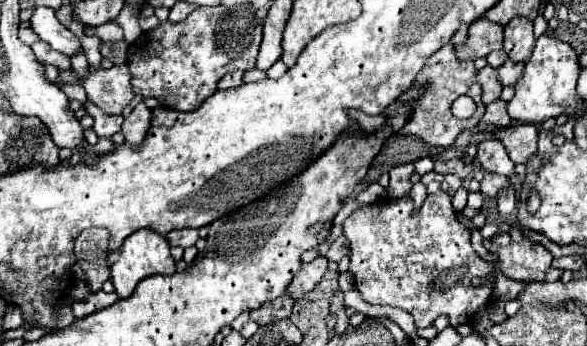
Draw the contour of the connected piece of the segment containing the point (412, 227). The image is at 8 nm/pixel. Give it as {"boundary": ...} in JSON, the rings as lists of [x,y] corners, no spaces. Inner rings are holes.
{"boundary":[[[445,191],[427,195],[419,211],[415,211],[415,205],[407,195],[395,203],[381,199],[373,205],[365,205],[343,221],[343,233],[349,239],[351,249],[349,271],[353,273],[355,285],[365,303],[401,307],[415,317],[415,325],[419,329],[431,327],[439,315],[447,315],[451,327],[459,327],[463,323],[469,323],[481,307],[487,307],[493,301],[493,267],[473,251],[471,231],[457,221],[455,209],[451,205],[451,195]],[[473,277],[485,277],[487,281],[479,287],[473,287]]]}

